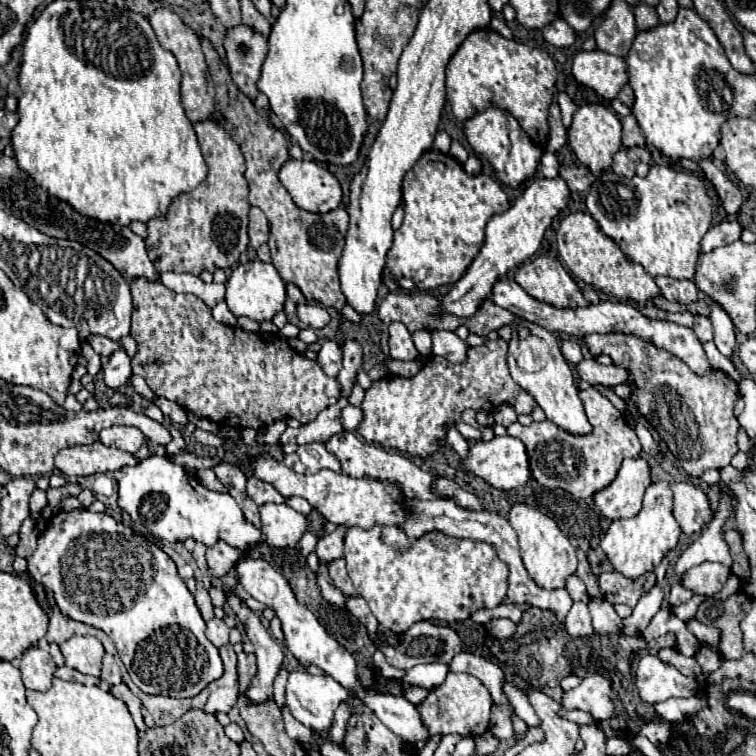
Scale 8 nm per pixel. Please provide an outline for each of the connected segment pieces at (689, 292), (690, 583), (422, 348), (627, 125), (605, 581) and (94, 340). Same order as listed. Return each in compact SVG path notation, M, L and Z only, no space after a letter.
M655 277L655 283L661 289L661 295L669 301L677 301L677 303L693 303L697 301L697 289L691 281L679 281L673 277Z
M705 561L685 571L679 583L697 595L715 595L717 591L721 591L727 577L729 577L729 569L725 565Z
M415 331L413 333L413 343L419 351L421 359L429 359L431 357L431 333L429 331Z
M627 115L621 119L623 125L623 147L645 147L645 137L637 125L637 119L633 115Z
M617 571L599 575L599 587L601 587L603 597L609 603L625 603L629 607L635 607L637 601L641 599L641 595L647 593L653 583L655 583L653 575L645 575L635 581L621 577L621 573L617 573Z
M93 335L93 337L89 337L87 341L89 341L89 345L95 349L95 353L105 355L105 357L109 357L111 353L115 353L115 351L119 349L119 343L117 343L117 341L111 341L111 339L101 337L101 335Z

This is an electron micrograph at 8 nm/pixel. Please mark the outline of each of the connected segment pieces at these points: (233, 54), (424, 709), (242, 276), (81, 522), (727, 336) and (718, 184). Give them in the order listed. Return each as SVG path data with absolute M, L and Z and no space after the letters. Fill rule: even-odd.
M247 25L229 29L225 35L227 65L237 87L249 97L255 99L259 89L257 81L261 77L261 65L267 57L269 43L263 35L255 33Z
M449 673L447 679L433 691L429 691L427 699L417 705L419 713L431 733L449 735L449 733L461 733L467 737L477 737L489 729L489 709L491 709L491 697L485 685L469 675L469 673Z
M251 261L245 265L239 265L229 281L227 281L227 295L225 295L225 303L229 305L229 311L235 317L249 317L261 323L261 331L263 333L277 333L277 327L273 325L273 317L275 313L283 311L285 305L285 281L281 279L281 275L277 273L277 269L271 263L263 263L263 261Z
M87 509L55 513L39 535L39 545L31 555L29 573L35 583L53 591L55 603L65 617L101 629L113 639L131 681L143 693L195 697L211 681L223 675L219 649L205 637L205 621L201 613L197 613L193 595L179 577L171 557L143 535L135 535L133 529L115 521L111 515L91 513Z
M711 303L711 315L709 315L709 319L711 319L713 329L715 329L715 345L717 345L717 349L723 355L731 357L733 349L737 347L733 321L729 321L729 315L717 303Z
M705 159L705 161L699 161L699 165L701 165L701 169L705 171L705 177L715 185L717 195L719 195L725 211L727 211L729 215L737 215L739 209L741 209L741 205L743 205L743 201L745 201L743 195L741 195L741 191L739 191L739 187L733 185L733 183L713 165L713 161Z

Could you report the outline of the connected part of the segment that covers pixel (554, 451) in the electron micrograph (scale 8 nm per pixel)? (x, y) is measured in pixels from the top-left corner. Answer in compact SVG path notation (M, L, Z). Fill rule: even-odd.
M589 387L587 391L581 391L581 401L585 405L589 423L593 425L593 431L589 435L575 437L557 429L557 425L547 419L541 423L531 423L529 427L523 427L521 423L507 427L511 437L517 437L525 443L533 477L545 487L559 487L569 491L575 499L593 497L597 491L607 487L617 477L625 453L629 453L629 457L639 457L641 453L635 431L625 423L623 415L607 397L603 397L595 387Z

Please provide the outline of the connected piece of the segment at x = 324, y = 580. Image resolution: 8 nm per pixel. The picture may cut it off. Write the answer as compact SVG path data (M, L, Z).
M319 565L319 567L321 567L321 573L317 575L317 583L319 583L319 587L321 587L323 597L325 597L329 603L337 605L337 607L345 607L345 595L333 585L331 577L327 575L327 567L325 567L325 565Z

